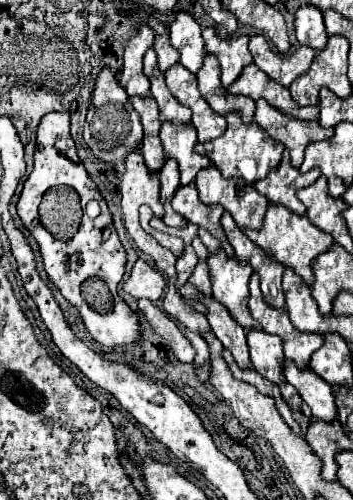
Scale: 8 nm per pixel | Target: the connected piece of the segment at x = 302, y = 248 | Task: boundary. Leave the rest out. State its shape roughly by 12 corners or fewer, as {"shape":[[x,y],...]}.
{"shape":[[267,209],[259,231],[243,233],[309,287],[313,261],[331,249],[305,215]]}

